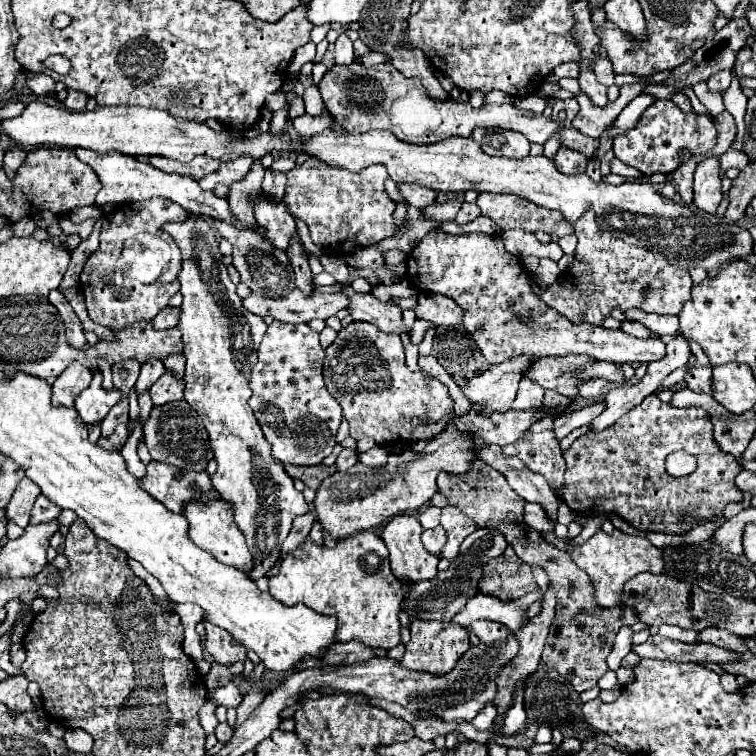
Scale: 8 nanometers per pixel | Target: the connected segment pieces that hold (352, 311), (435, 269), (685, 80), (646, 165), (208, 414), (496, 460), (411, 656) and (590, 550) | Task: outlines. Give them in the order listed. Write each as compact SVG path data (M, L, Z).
M344 288L344 292L350 296L350 306L346 308L350 316L358 322L370 322L378 326L382 332L390 334L410 334L410 328L404 326L402 310L392 302L380 302L372 294L358 294L352 288Z
M434 230L424 236L424 240L408 254L408 280L420 292L436 292L452 298L458 306L464 308L464 326L472 334L474 342L482 350L484 358L490 364L498 364L500 360L516 358L516 356L566 356L566 354L588 354L596 360L616 360L616 364L630 362L630 364L648 364L654 360L664 358L664 342L660 338L634 338L622 330L606 330L602 326L592 324L570 324L564 316L556 310L548 308L530 288L528 272L522 268L520 260L506 252L500 236L488 234L462 234L452 236L444 230Z
M738 18L738 20L730 20L720 32L716 32L714 40L704 44L704 48L700 48L692 60L686 60L682 66L674 68L672 70L672 76L670 80L666 80L664 84L658 84L658 86L646 86L646 94L652 94L656 98L670 98L674 92L678 92L682 86L692 86L696 82L702 82L702 80L708 80L712 74L720 72L720 70L730 70L734 64L734 56L740 48L744 48L748 42L750 42L750 24L746 18Z
M656 100L650 108L644 110L638 124L614 138L614 154L628 166L638 168L646 176L656 172L674 172L680 166L680 152L688 150L690 154L704 154L716 144L716 128L712 116L698 114L694 110L684 112L672 100Z
M190 214L182 224L164 224L164 232L176 240L182 252L178 280L184 302L178 330L182 332L186 356L184 398L200 414L210 434L212 452L218 462L212 484L220 496L232 504L234 522L256 560L252 580L258 580L274 566L282 542L292 528L292 520L310 510L284 466L272 460L270 444L248 404L252 396L248 372L252 372L252 364L256 364L256 352L266 332L266 322L244 310L236 286L226 272L226 264L222 262L212 222Z
M478 446L478 454L494 470L500 470L506 476L508 484L526 502L540 504L556 522L556 510L560 506L560 500L556 492L548 488L548 482L540 474L532 474L516 456L504 456L500 446Z
M414 620L410 624L412 638L406 644L406 654L400 660L400 666L412 668L412 670L424 670L424 672L434 672L434 674L446 674L454 668L458 658L470 648L468 640L468 630L452 624L452 622L424 622L424 620Z
M602 529L596 530L596 534L582 546L578 546L572 552L572 560L576 562L578 568L590 574L592 584L596 588L596 600L602 608L614 608L620 602L620 592L622 586L634 578L640 572L652 572L652 574L662 574L664 572L664 560L662 552L648 540L648 538L638 538L638 536L628 536L622 534L620 530L614 530L608 534Z

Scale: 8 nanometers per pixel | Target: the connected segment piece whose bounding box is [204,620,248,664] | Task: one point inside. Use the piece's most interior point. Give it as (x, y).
(218, 642)

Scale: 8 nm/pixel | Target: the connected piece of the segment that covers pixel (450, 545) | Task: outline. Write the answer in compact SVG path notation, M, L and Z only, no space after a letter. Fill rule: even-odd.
M454 506L442 508L442 522L440 524L442 524L442 528L446 530L446 536L448 536L448 540L446 540L444 548L442 548L442 558L452 562L460 552L462 540L468 534L472 534L478 526L476 526L476 522L472 518L460 514Z

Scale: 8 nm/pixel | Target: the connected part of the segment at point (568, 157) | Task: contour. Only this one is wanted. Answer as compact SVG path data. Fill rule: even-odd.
M560 148L558 154L554 156L554 164L556 164L558 172L564 172L564 174L582 174L586 164L588 164L588 158L582 152Z

